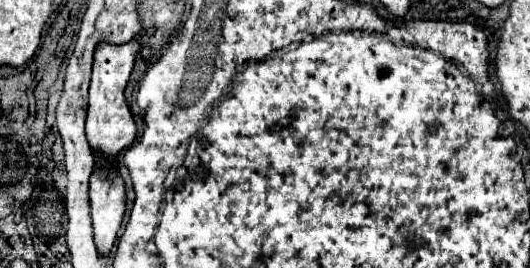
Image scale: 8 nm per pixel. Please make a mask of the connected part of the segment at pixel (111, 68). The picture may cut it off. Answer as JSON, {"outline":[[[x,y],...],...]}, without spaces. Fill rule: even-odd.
{"outline":[[[135,35],[131,41],[123,45],[101,41],[93,55],[93,77],[91,77],[91,87],[89,87],[89,111],[87,111],[85,131],[87,131],[91,149],[101,151],[103,155],[109,155],[109,157],[115,157],[121,149],[127,149],[137,137],[135,121],[131,117],[123,91],[127,87],[129,75],[135,67],[137,53],[141,49],[139,37],[141,35]]]}

